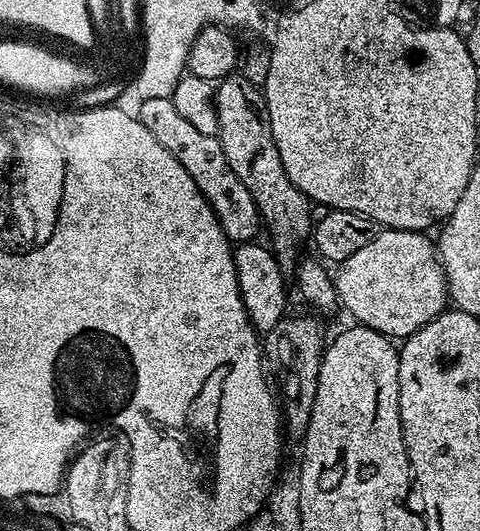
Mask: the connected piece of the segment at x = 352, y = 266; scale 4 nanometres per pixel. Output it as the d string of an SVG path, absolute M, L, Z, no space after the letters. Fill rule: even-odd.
M383 228L375 232L372 243L360 247L356 255L340 262L336 269L334 285L338 289L338 299L343 310L354 316L353 320L369 329L375 329L391 339L411 337L416 330L424 327L432 319L445 313L448 308L446 276L438 262L438 251L433 240L425 232L412 229Z

